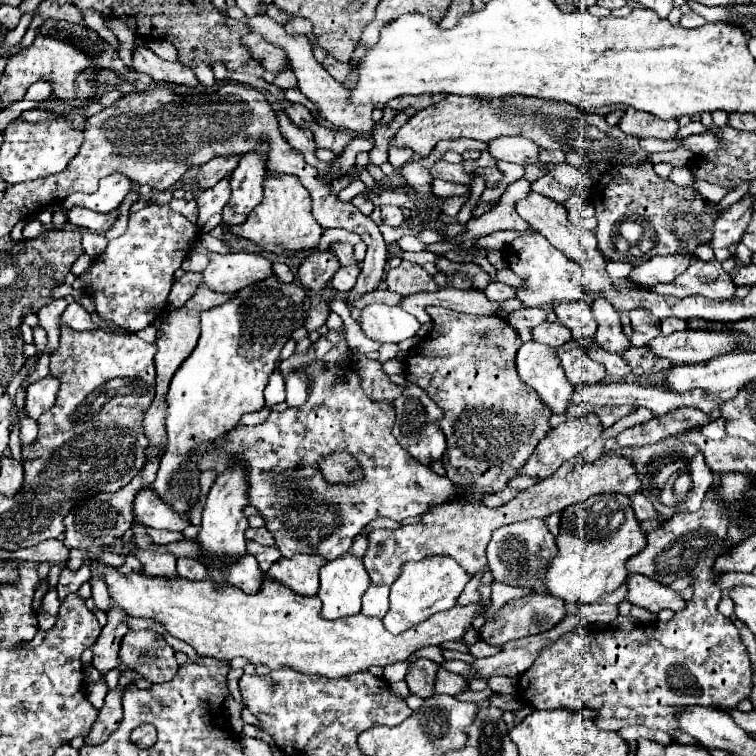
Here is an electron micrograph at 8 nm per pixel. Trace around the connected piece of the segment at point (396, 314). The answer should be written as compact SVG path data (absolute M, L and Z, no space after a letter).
M370 304L360 314L360 326L370 340L380 344L384 342L402 342L412 338L420 322L404 312L400 306L386 306L386 304Z

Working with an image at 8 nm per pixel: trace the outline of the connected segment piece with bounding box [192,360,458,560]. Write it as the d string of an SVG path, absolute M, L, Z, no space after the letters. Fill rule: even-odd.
M316 362L306 370L310 396L302 408L288 408L284 412L270 412L268 420L260 426L242 426L228 432L220 454L212 454L212 446L192 460L200 470L212 468L216 474L222 474L230 462L230 454L244 454L246 474L250 482L250 504L260 510L260 516L266 520L266 528L274 536L274 546L282 552L284 558L294 554L320 554L326 560L336 560L344 556L354 538L376 518L404 520L408 516L422 516L434 506L454 502L458 498L458 488L446 476L434 476L434 472L418 464L410 452L406 452L398 440L392 436L394 410L388 404L372 402L360 384L360 378L354 368L330 366L326 362ZM328 452L350 452L366 470L362 484L352 484L350 488L330 488L322 476L318 476L316 462Z

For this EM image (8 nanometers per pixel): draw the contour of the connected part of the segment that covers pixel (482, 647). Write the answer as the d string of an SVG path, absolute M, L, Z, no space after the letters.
M478 640L476 644L472 644L470 646L470 654L472 656L476 656L476 658L484 658L484 656L494 656L494 654L498 654L502 648L498 648L498 646L490 646L490 644L486 644L484 640Z

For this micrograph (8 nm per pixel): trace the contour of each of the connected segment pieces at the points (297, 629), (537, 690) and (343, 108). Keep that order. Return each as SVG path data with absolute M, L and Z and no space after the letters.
M90 564L92 578L104 578L110 598L128 616L140 616L156 620L168 634L188 642L200 656L212 656L230 662L236 656L248 658L250 664L264 664L270 670L292 668L304 674L320 674L326 678L342 678L348 674L364 672L370 666L388 666L400 660L408 660L410 654L424 646L440 646L446 640L458 640L472 624L472 618L480 606L490 600L490 586L480 586L480 604L454 606L452 610L438 612L426 622L392 636L382 620L370 616L350 616L338 620L320 618L318 596L298 596L288 586L262 578L262 586L256 594L246 594L234 586L218 586L208 576L200 582L186 578L162 578L146 576L142 572L122 574L106 564Z
M711 556L698 562L690 574L695 577L694 582L691 584L694 594L692 598L686 602L684 610L676 612L672 620L668 622L662 622L662 620L656 620L652 624L640 624L636 628L632 628L630 632L620 632L612 626L608 628L602 628L602 630L590 630L586 634L578 634L576 630L572 632L566 632L564 636L560 636L554 644L550 644L548 648L542 648L542 652L538 654L538 658L534 660L534 664L520 676L518 680L518 694L522 696L522 700L526 700L532 708L538 708L538 710L554 710L554 708L568 708L568 710L582 710L582 708L590 708L590 710L596 710L598 712L598 728L602 730L620 730L624 726L630 726L630 724L642 724L642 726L648 726L648 728L654 728L654 730L662 730L662 732L668 732L672 734L674 730L680 730L680 724L678 724L678 712L688 708L688 706L708 706L708 708L720 708L720 710L734 710L738 706L740 700L748 698L750 692L752 692L752 664L750 664L750 656L748 656L748 650L744 646L744 642L740 640L740 634L738 634L738 628L734 626L734 622L726 616L722 616L718 612L718 602L720 602L720 588L716 585L716 579L720 574L714 572L713 564L718 556Z
M266 14L254 16L254 20L248 20L248 24L250 24L250 30L252 30L252 32L260 32L260 34L264 36L264 40L268 40L270 44L276 44L276 46L280 46L280 48L286 50L286 54L288 54L288 58L290 58L290 62L292 62L292 70L294 70L294 74L296 74L296 78L298 78L298 88L300 88L300 92L302 92L306 98L310 98L310 100L318 106L320 114L322 114L330 124L334 124L334 126L340 128L340 130L348 130L348 132L354 132L354 134L360 134L360 136L370 136L370 134L374 132L374 126L376 126L374 120L372 120L372 110L374 110L374 106L372 106L372 104L360 104L360 106L356 106L356 104L350 102L350 92L348 92L340 82L336 82L336 80L322 68L322 64L316 62L316 58L314 58L314 54L312 54L312 46L310 46L310 42L306 40L306 36L290 36L290 34L286 34L284 26L278 24L278 22L274 22L274 20L268 18Z

